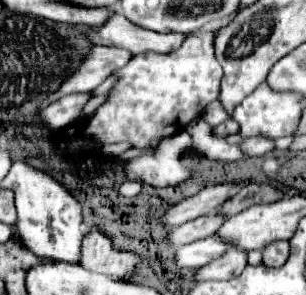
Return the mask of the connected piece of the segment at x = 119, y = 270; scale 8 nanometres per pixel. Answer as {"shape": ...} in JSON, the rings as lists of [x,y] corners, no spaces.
{"shape":[[[97,228],[83,238],[81,250],[83,250],[81,266],[89,268],[91,272],[125,278],[137,270],[139,256],[135,256],[131,252],[115,252],[111,248],[111,240],[105,238],[103,234],[99,234]]]}

